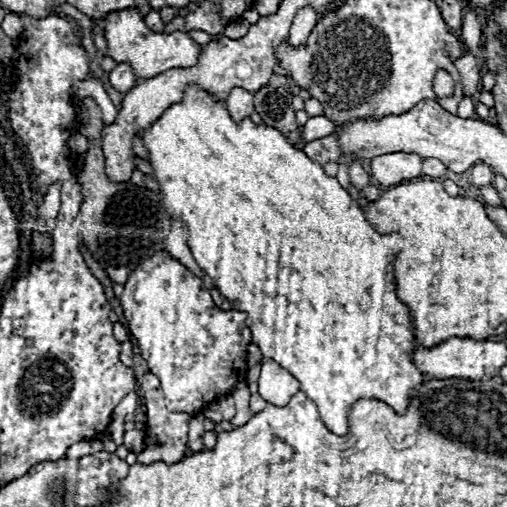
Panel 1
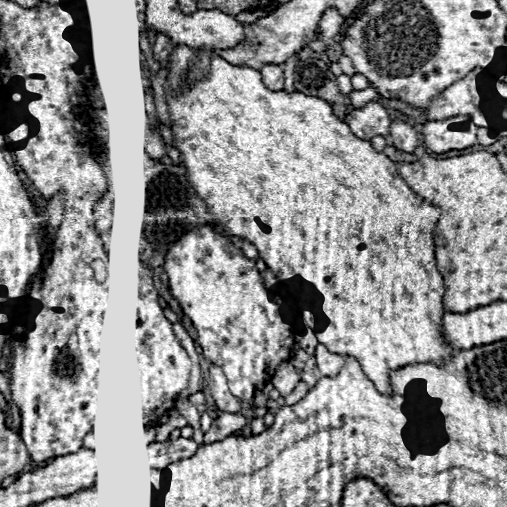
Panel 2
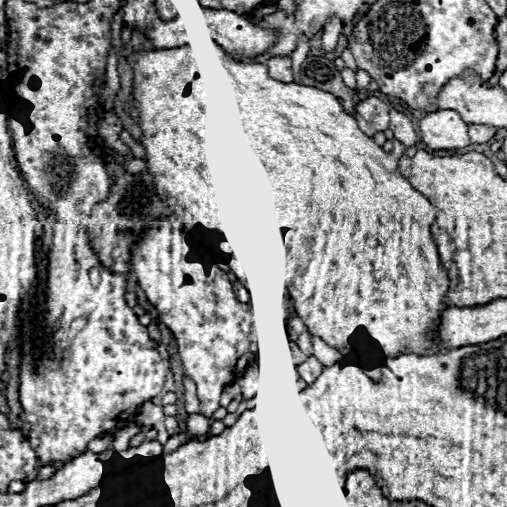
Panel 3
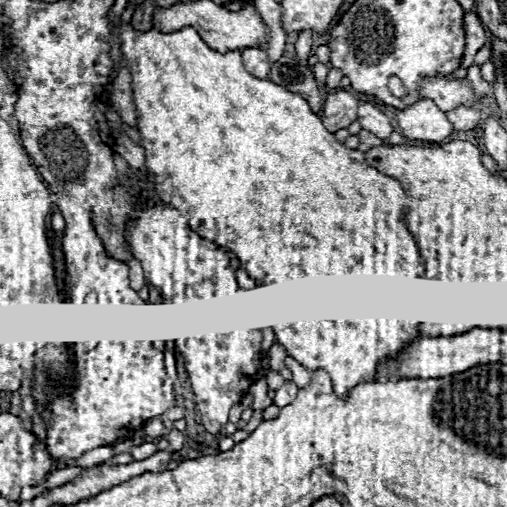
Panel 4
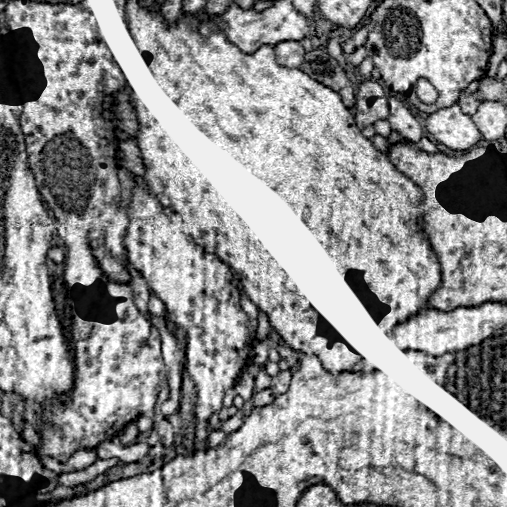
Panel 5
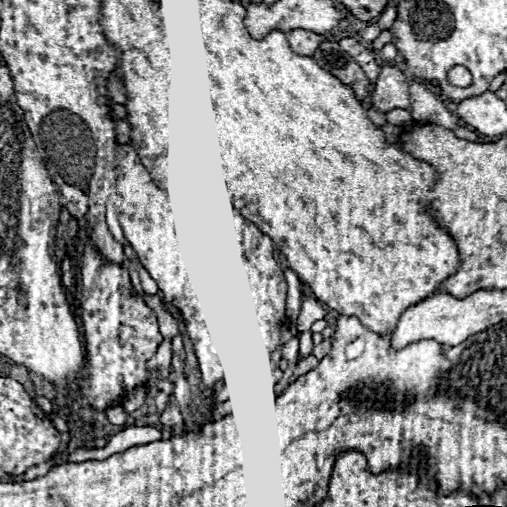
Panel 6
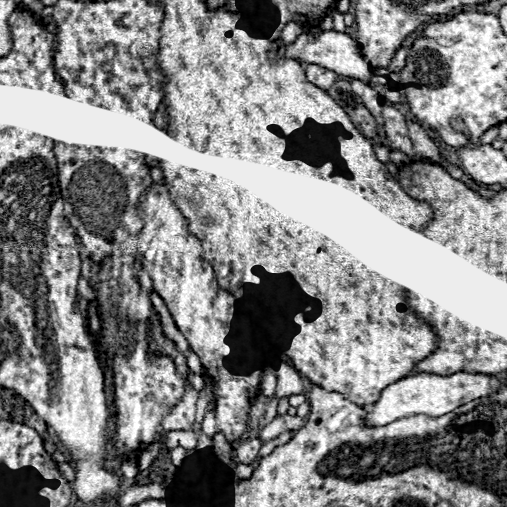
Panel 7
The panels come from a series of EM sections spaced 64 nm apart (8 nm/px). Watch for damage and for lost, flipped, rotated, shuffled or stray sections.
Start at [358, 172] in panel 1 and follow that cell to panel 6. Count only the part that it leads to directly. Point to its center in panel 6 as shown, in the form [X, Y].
[427, 110]

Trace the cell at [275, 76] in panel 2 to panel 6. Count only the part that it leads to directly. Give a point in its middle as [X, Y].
[304, 42]

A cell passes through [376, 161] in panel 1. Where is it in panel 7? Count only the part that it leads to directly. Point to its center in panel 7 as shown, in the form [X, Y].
[486, 164]

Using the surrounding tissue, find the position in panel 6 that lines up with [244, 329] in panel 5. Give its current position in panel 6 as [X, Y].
[286, 296]

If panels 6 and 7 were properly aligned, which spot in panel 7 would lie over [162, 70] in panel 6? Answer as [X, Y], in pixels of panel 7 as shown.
[209, 97]

